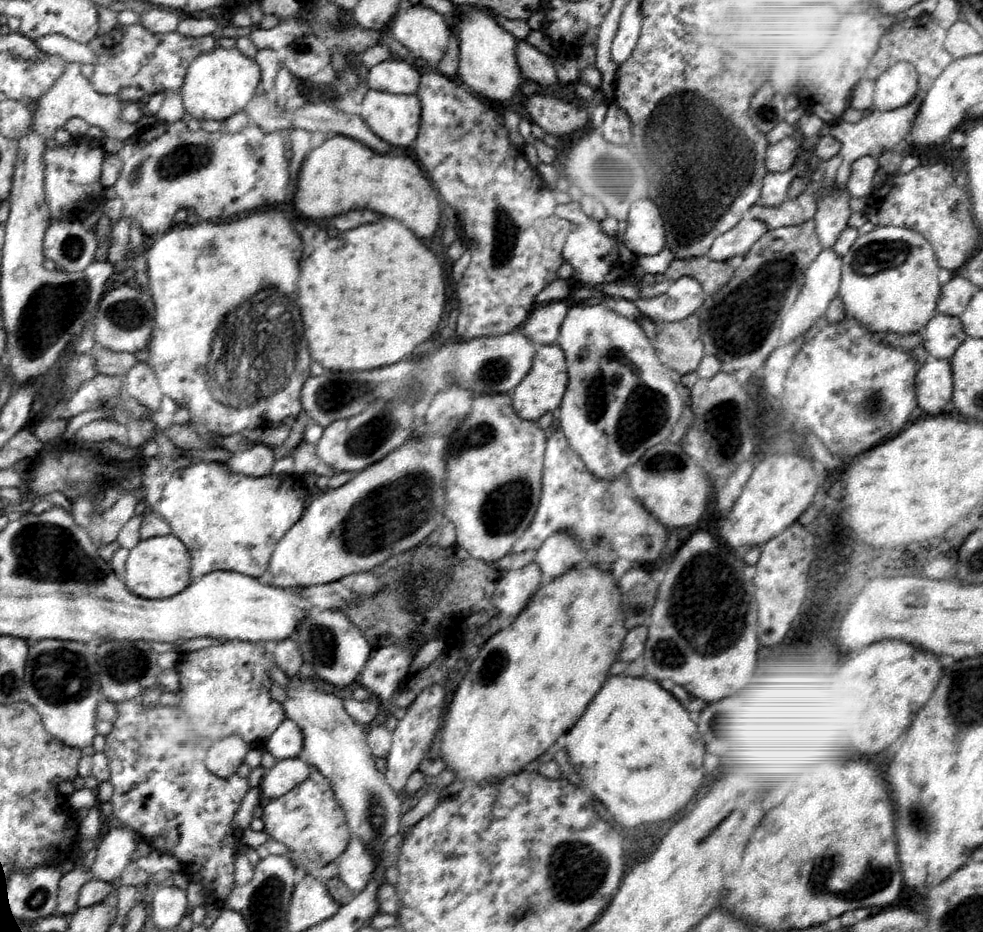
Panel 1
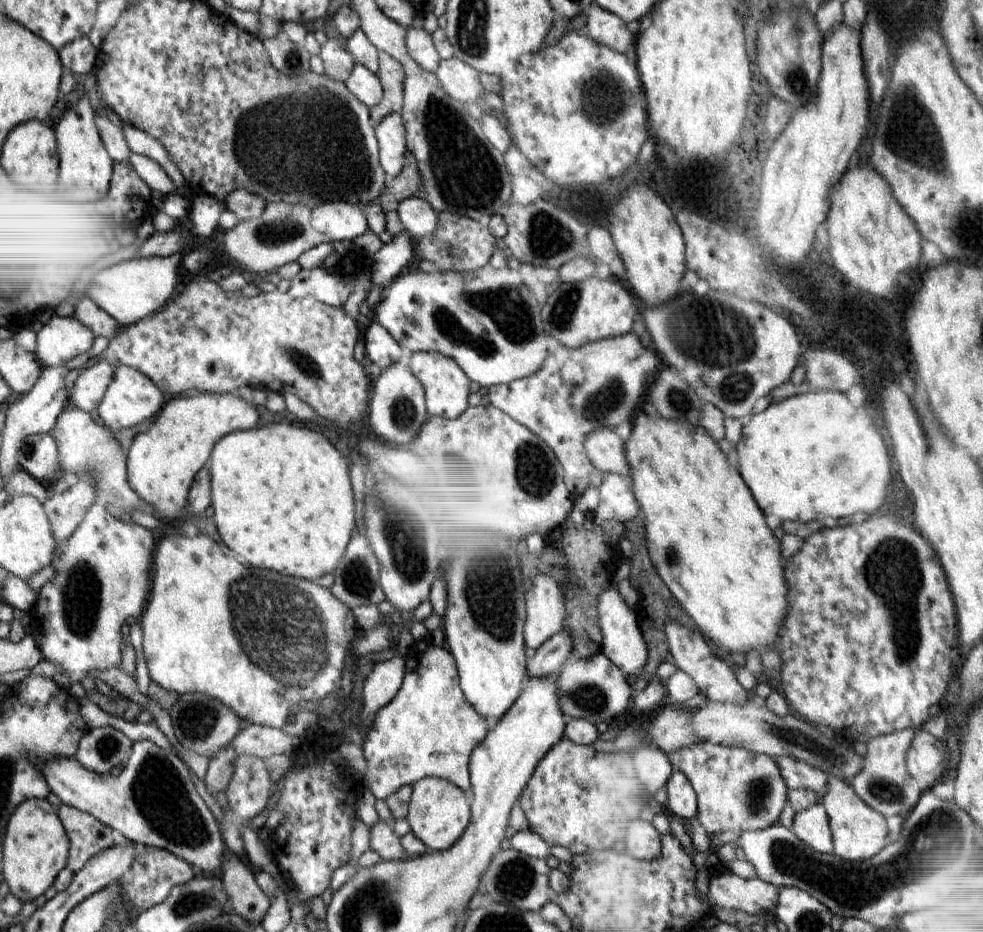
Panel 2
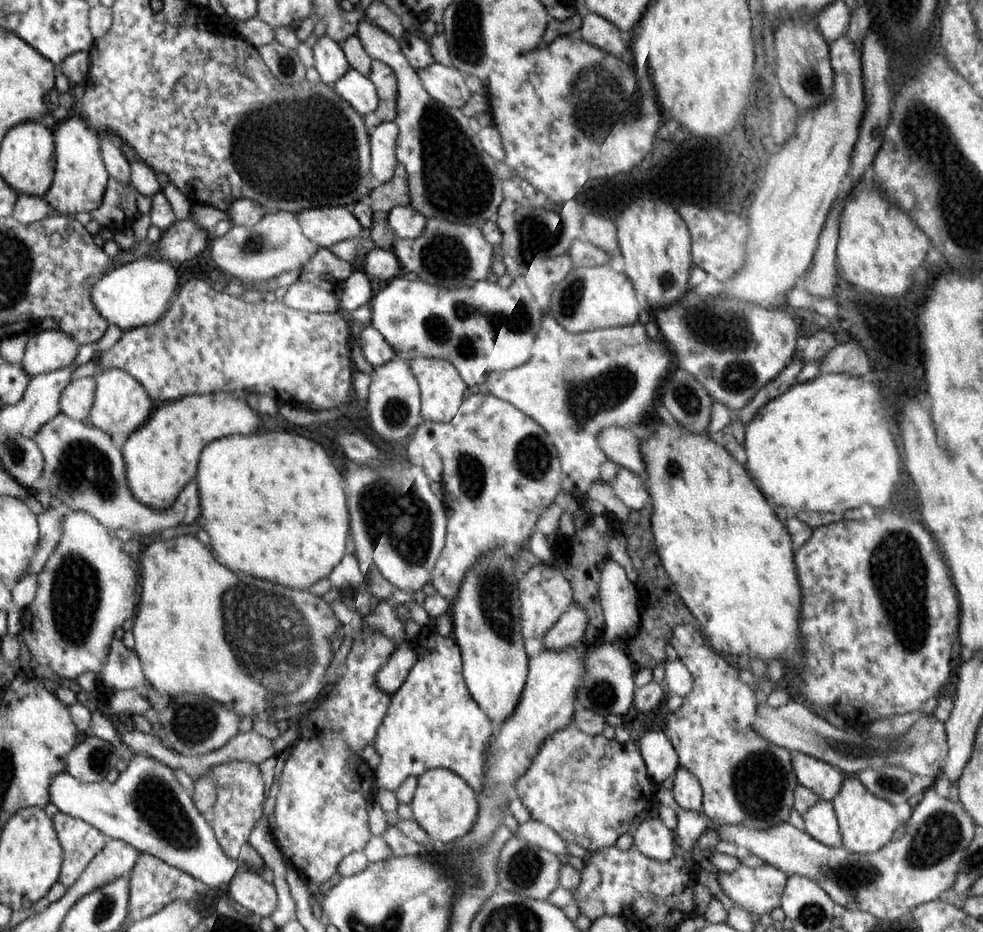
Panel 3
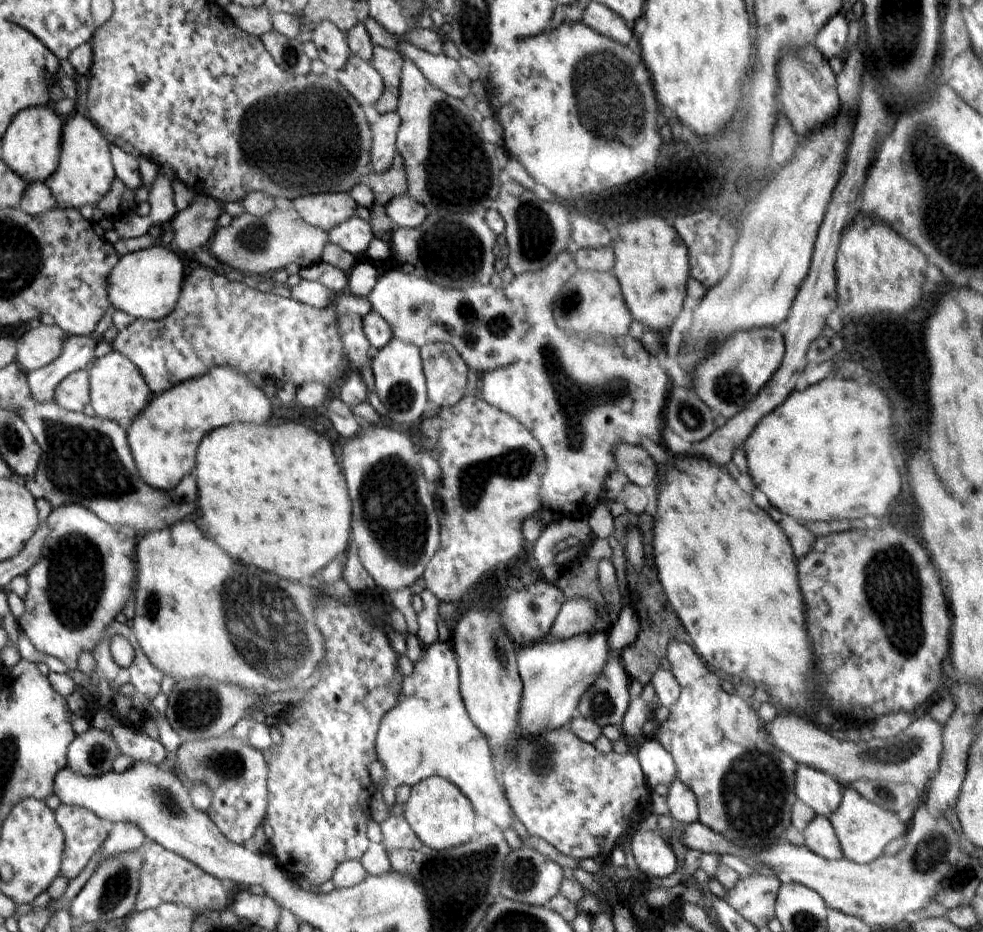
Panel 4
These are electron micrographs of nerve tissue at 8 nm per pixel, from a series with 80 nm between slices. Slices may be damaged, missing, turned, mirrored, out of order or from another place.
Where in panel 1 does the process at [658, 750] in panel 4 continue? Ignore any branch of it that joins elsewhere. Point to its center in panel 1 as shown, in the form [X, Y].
[287, 743]

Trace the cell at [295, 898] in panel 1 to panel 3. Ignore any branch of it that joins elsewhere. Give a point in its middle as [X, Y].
[821, 822]

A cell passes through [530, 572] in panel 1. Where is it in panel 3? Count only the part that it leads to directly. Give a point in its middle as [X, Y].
[632, 489]

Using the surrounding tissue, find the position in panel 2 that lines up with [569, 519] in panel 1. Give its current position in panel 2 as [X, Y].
[573, 419]

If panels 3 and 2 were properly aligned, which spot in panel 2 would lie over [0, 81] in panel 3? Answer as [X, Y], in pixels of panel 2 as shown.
[4, 72]

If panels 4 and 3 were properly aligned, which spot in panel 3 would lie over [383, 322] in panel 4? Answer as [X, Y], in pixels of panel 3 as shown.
[378, 331]

